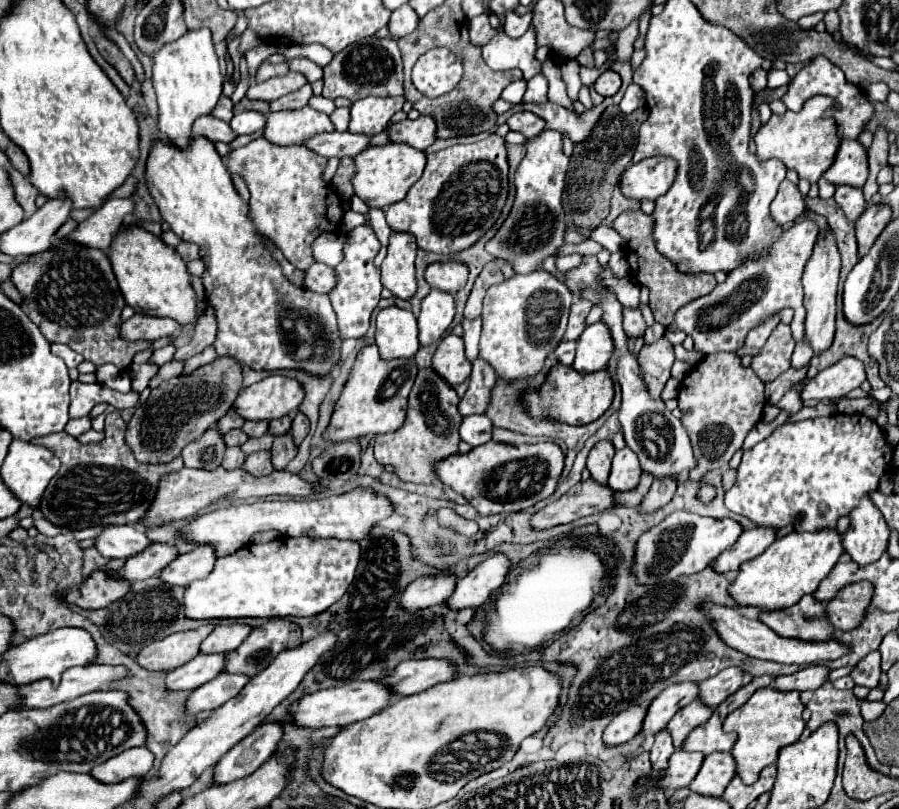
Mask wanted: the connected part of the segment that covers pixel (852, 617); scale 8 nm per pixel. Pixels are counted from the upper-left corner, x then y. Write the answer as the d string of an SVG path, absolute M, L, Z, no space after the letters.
M859 581L841 589L837 597L827 603L827 615L831 623L839 631L851 631L859 627L871 603L871 591L873 587L867 581Z

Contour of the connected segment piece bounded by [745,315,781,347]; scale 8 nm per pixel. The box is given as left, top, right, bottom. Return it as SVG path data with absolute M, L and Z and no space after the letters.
M771 315L771 319L763 319L763 323L759 323L759 327L749 331L745 345L747 347L763 347L763 343L769 339L771 331L779 325L779 321L781 321L781 315Z

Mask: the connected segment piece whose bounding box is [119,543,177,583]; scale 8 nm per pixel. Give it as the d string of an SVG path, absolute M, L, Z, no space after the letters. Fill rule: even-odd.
M153 543L147 547L147 551L131 557L125 561L123 569L119 571L119 577L133 583L133 581L145 581L149 577L155 577L161 573L163 567L167 567L177 557L177 549L163 543Z

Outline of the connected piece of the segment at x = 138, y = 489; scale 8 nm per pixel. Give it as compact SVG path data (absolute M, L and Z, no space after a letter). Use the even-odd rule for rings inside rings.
M117 411L115 415L107 417L105 439L99 443L83 445L65 431L43 435L31 443L49 447L61 459L59 475L55 475L55 479L51 479L47 485L47 491L43 491L43 499L39 501L37 509L47 521L69 531L139 521L151 507L151 499L155 499L155 487L159 485L159 479L183 467L181 457L165 465L145 465L135 461L125 443L125 421Z

